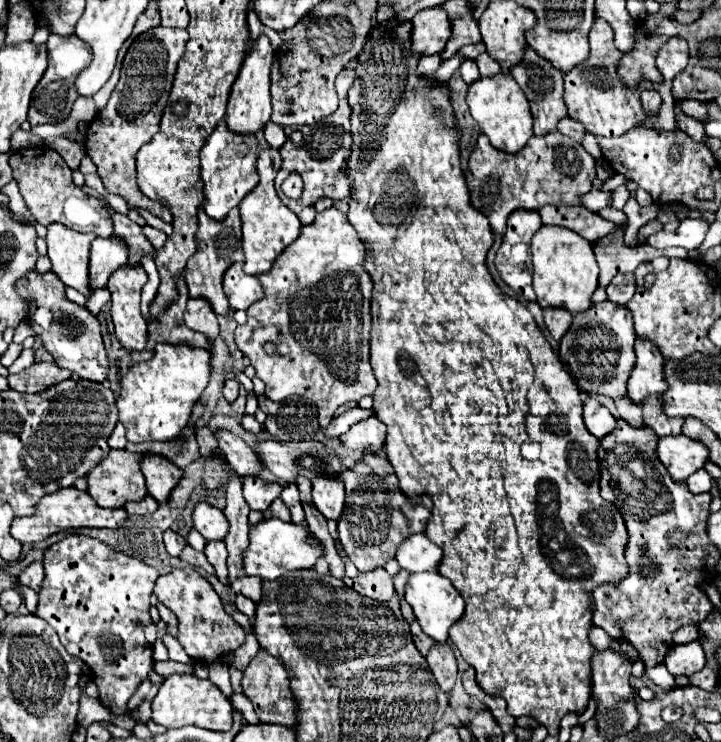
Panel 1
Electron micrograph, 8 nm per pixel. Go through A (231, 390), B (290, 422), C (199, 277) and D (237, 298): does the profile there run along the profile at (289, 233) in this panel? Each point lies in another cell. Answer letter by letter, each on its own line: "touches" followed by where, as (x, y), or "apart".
A: apart
B: apart
C: touches (241, 234)
D: touches (246, 272)

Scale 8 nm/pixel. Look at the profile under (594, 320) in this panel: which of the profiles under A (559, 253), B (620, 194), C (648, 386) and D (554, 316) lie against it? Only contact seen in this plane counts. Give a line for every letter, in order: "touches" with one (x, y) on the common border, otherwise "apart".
A: touches (583, 309)
B: apart
C: touches (634, 364)
D: touches (568, 328)

